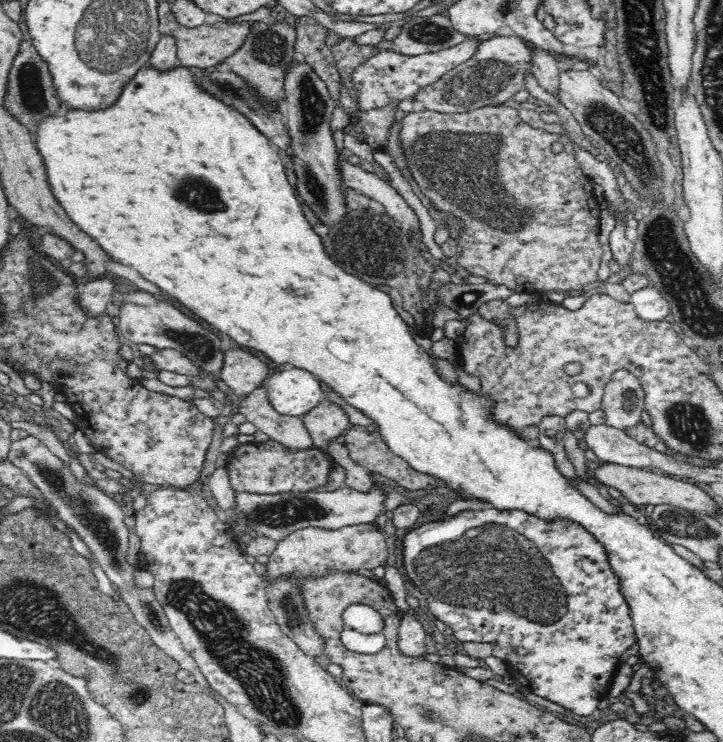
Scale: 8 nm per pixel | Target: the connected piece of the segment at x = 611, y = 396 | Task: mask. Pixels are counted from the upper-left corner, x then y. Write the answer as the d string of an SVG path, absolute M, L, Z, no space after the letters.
M626 371L615 372L605 384L599 410L606 414L604 424L629 434L646 411L645 392L636 377Z

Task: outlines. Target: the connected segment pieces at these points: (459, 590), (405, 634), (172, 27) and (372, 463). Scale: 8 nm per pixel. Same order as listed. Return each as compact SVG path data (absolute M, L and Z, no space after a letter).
M483 507L484 510L468 510L452 516L448 520L425 523L419 528L410 529L402 538L403 565L407 578L420 589L428 608L435 618L442 620L453 630L454 636L463 642L488 643L493 645L493 655L506 658L508 668L516 680L522 682L534 694L562 706L569 710L568 713L576 716L590 716L598 708L598 702L607 696L611 679L620 663L620 655L632 646L635 640L635 632L628 612L628 605L624 597L618 592L618 581L610 575L604 562L604 551L584 530L580 527L561 524L546 524L542 520L534 518L531 514L510 510L510 512L496 512L490 507Z
M411 612L404 613L399 624L396 649L400 651L400 655L408 658L424 658L430 652L426 644L424 626L416 621Z
M171 3L159 4L158 20L161 38L164 38L164 36L174 38L174 43L176 43L176 60L179 66L197 66L200 68L207 68L216 64L222 65L224 56L228 56L228 54L245 38L245 33L249 32L250 24L218 23L213 26L204 25L200 28L185 28L177 22L176 17L172 14Z
M353 425L345 430L340 439L350 451L351 458L366 470L374 471L396 482L408 491L421 490L434 482L404 460L398 459L389 452L376 432L376 425Z

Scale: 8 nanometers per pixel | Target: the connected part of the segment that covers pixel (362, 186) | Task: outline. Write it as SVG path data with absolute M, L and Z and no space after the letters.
M343 129L333 131L332 137L336 145L336 169L338 169L341 185L357 190L370 199L377 200L380 204L383 204L390 216L400 220L400 225L407 232L413 233L413 236L410 237L416 238L412 239L415 242L418 239L417 229L419 227L416 213L390 184L377 177L375 173L363 170L348 161L348 157L346 158L342 154L342 150L344 150Z

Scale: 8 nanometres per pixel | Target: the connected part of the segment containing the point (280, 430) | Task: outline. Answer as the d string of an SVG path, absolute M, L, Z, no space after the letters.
M263 385L240 403L238 412L246 416L258 430L274 438L275 442L292 449L313 445L313 438L304 426L302 418L280 414L271 403L267 388Z

